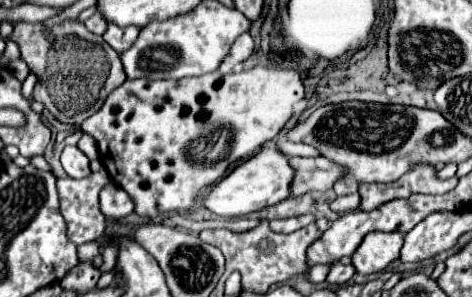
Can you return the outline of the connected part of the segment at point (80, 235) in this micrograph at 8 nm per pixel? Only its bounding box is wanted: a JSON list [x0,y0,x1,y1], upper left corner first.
[57,169,109,245]

